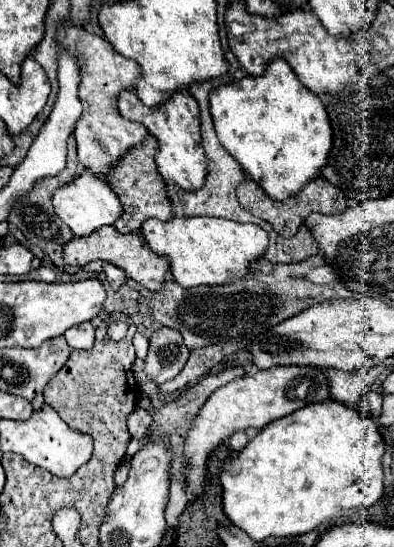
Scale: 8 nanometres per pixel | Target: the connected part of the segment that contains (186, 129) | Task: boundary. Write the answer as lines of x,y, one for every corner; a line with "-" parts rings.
123,91
119,95
119,111
125,119
143,123
147,131
159,141
159,151
155,155
157,169
167,183
181,187
183,191
197,191
205,185
207,179
207,157
201,141
201,123
199,123
199,105
189,93
175,93
175,97
163,103
157,109
151,109
139,101
133,91

